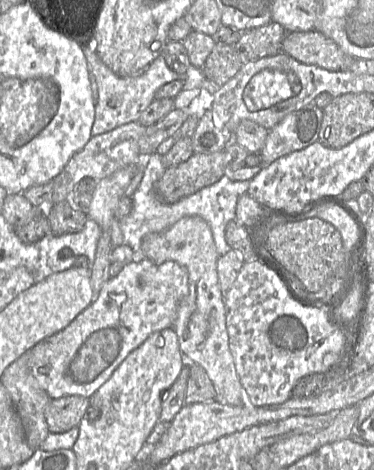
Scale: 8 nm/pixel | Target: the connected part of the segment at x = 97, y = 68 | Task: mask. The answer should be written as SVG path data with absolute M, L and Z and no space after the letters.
M90 38L81 45L87 61L95 107L95 119L92 125L93 136L106 133L127 123L137 122L141 113L156 99L155 94L158 89L169 82L181 79L184 82L184 90L200 88L207 89L213 94L219 88L206 79L201 69L193 66L190 66L183 76L176 73L167 65L161 54L138 75L132 76L131 79L122 79L117 77L99 58L95 40L92 41Z

